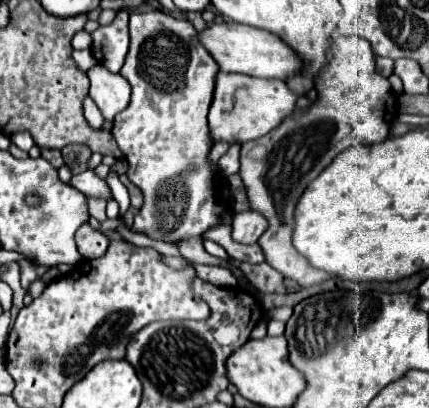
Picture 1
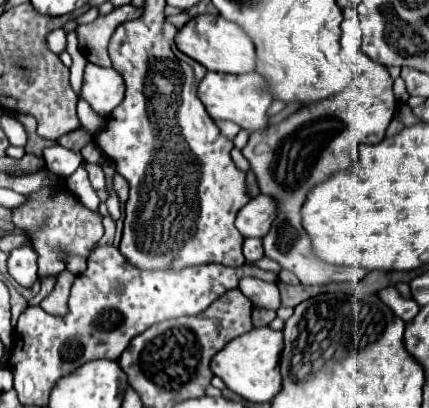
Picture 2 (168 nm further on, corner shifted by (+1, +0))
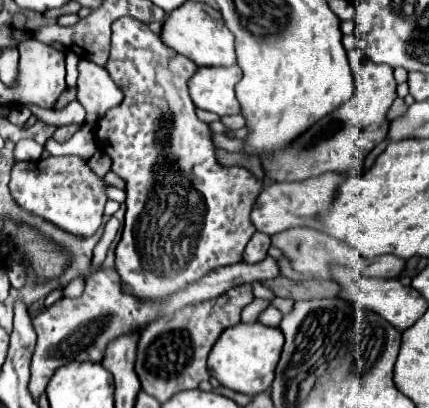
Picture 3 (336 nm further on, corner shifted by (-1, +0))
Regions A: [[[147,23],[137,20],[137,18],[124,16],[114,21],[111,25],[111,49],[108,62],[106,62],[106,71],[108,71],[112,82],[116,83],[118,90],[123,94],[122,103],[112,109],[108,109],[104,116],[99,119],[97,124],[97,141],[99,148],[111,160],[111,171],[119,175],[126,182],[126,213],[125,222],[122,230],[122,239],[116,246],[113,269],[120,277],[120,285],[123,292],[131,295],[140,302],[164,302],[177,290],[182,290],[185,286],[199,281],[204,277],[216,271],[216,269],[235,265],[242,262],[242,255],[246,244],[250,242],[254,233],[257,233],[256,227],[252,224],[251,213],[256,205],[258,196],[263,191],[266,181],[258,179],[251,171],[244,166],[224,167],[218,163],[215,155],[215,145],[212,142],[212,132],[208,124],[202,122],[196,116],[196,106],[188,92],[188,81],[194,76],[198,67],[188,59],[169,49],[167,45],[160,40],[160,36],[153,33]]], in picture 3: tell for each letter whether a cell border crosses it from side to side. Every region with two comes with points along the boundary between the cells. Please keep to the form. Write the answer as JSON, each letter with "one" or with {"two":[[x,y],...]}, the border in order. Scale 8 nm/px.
{"A":"one"}

